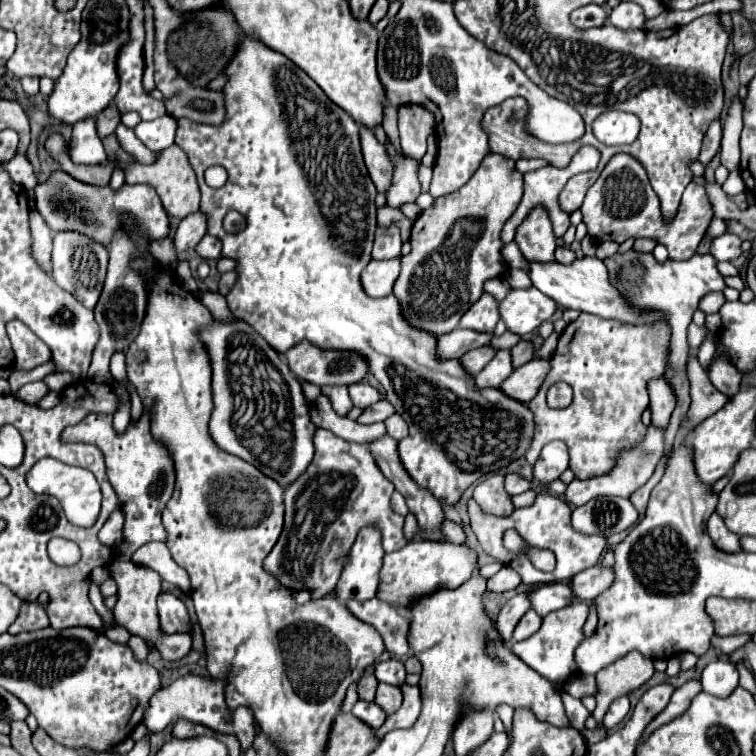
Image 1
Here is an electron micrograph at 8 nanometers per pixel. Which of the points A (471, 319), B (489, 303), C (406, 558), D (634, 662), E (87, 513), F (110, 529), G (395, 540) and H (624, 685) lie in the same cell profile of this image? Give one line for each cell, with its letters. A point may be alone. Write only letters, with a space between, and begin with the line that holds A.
A B
C
D H
E
F
G

